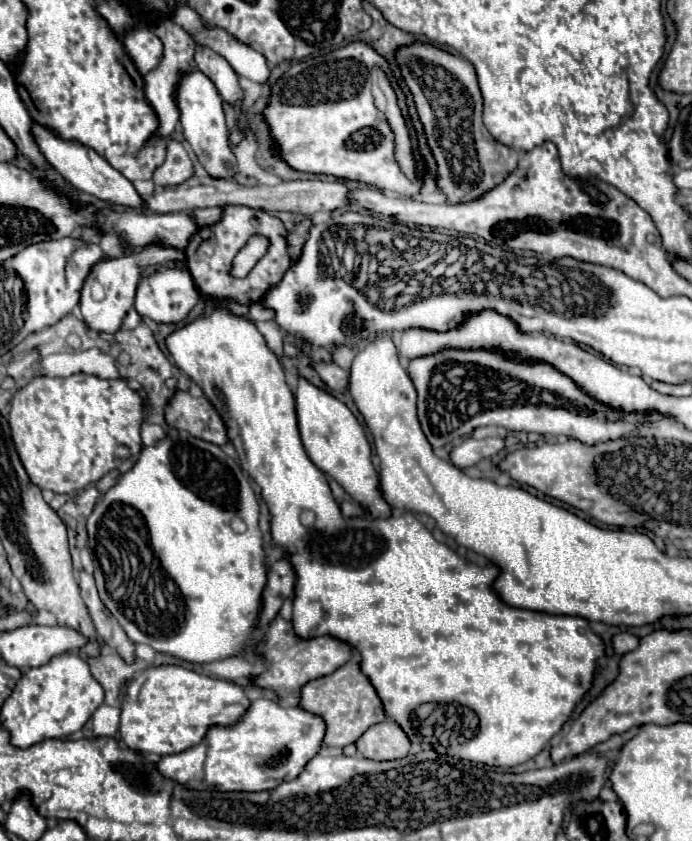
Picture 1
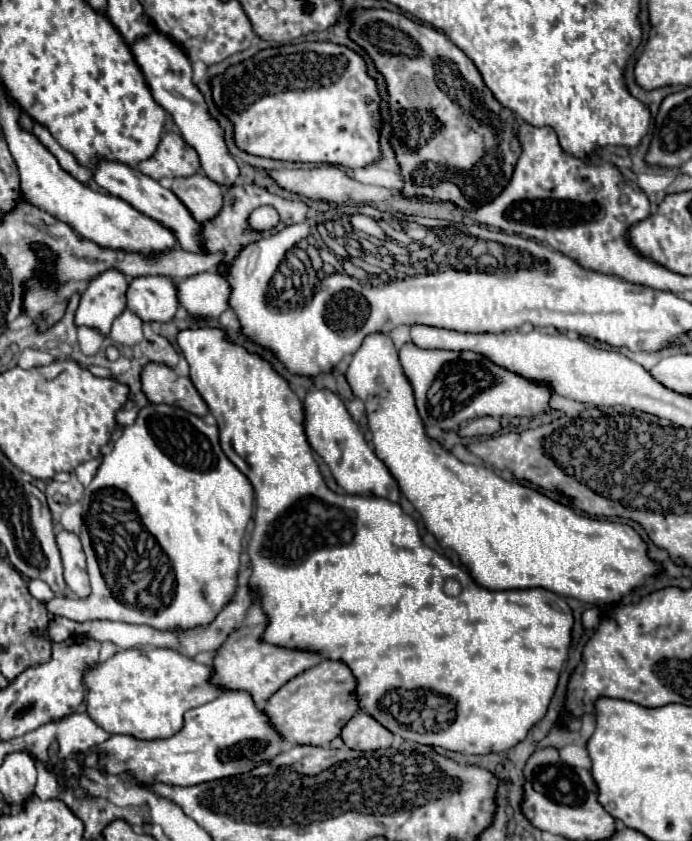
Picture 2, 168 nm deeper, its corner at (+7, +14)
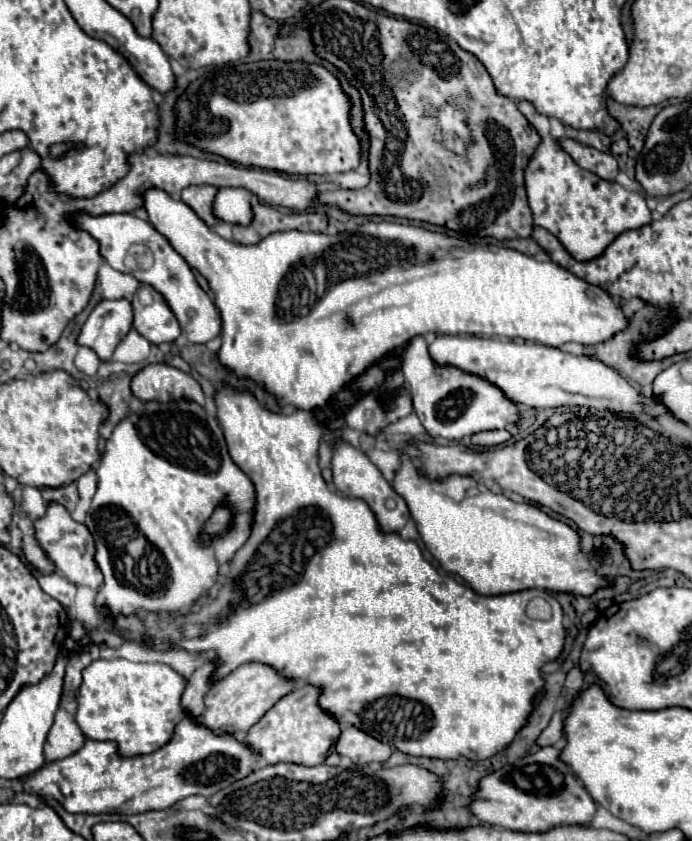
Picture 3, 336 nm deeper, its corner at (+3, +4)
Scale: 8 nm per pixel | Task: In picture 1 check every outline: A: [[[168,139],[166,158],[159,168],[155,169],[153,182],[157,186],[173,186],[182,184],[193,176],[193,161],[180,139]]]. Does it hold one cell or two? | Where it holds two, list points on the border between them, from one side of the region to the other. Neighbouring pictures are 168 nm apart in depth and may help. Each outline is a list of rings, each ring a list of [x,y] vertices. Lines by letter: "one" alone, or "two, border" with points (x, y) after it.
A: one

